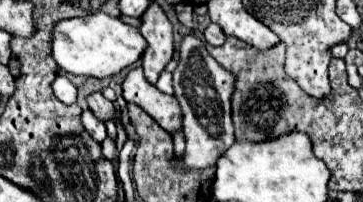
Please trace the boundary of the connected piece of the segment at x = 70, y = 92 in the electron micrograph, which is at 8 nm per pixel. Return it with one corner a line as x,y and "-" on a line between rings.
59,75
53,83
53,89
55,89
55,97
65,103
65,105
73,105
77,101
77,87
63,75

